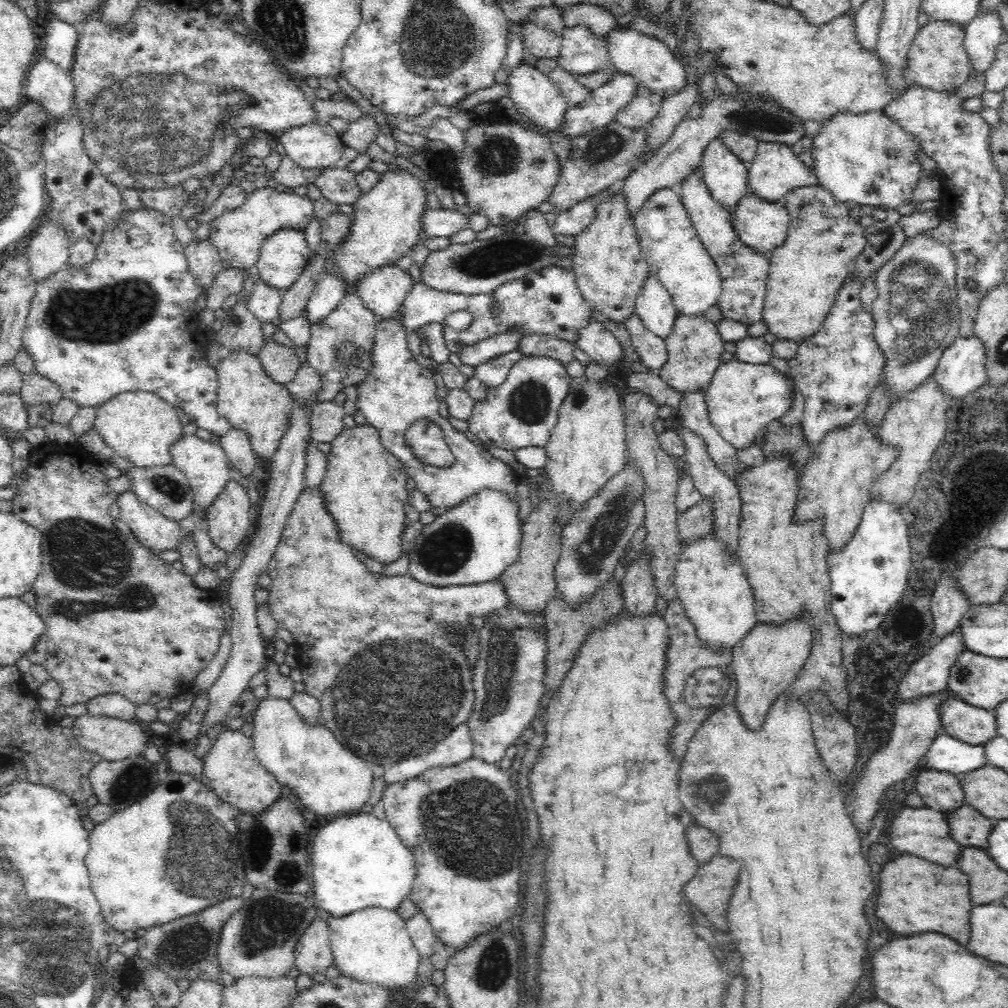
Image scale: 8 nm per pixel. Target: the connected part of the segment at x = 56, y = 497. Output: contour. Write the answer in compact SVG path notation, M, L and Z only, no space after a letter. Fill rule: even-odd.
M70 444L70 462L76 468L68 468L66 460L52 460L52 458L40 458L36 460L36 464L30 464L30 468L26 470L26 474L30 476L30 480L26 484L20 486L20 492L12 498L12 508L14 508L14 516L19 518L22 522L28 523L30 526L36 527L36 530L41 534L41 558L42 570L40 576L36 578L34 586L32 587L35 596L36 607L35 612L46 623L46 630L40 636L40 640L36 642L32 649L27 652L27 659L31 664L41 666L49 674L52 680L55 680L62 689L62 698L57 701L58 706L67 707L74 706L74 704L86 704L92 698L106 694L120 693L128 702L135 704L137 707L142 704L158 704L164 698L172 701L180 693L190 691L194 679L216 656L218 646L220 646L220 638L224 634L224 618L226 618L223 609L220 607L219 593L217 589L200 589L192 581L192 576L186 575L183 571L177 571L163 559L158 557L157 553L152 553L148 549L140 546L136 539L132 539L126 533L121 533L114 522L113 517L109 513L109 506L113 500L118 497L116 492L110 492L106 486L105 476L102 476L94 466L94 460L88 454L78 450L78 444ZM66 600L72 602L82 602L82 604L102 604L100 610L92 610L84 616L82 610L66 610Z

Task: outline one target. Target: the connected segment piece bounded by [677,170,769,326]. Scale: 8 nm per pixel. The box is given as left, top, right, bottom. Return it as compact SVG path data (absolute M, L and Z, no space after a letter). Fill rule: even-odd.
M700 170L693 171L680 185L677 191L687 210L696 234L703 247L712 257L722 281L721 295L715 306L724 319L730 319L750 326L763 320L763 300L769 264L767 256L756 254L740 242L733 229L733 217L730 211L724 210L703 183Z

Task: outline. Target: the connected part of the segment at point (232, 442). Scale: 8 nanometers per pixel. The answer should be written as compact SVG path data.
M231 428L214 440L225 452L229 467L236 470L242 478L250 480L256 468L256 456L246 432Z

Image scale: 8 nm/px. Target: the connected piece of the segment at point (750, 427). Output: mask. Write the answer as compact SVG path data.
M740 361L722 363L713 375L711 384L704 390L705 404L711 425L737 451L748 450L760 432L777 425L778 419L790 410L793 402L793 389L792 380L780 370L774 370L771 365L754 365Z

